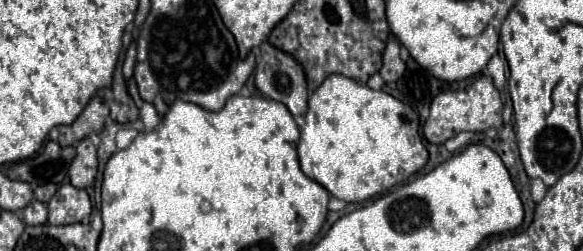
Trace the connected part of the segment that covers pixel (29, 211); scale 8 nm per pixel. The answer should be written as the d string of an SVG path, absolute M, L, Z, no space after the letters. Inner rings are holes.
M32 201L22 211L22 219L26 225L44 225L48 221L48 207L40 201Z

